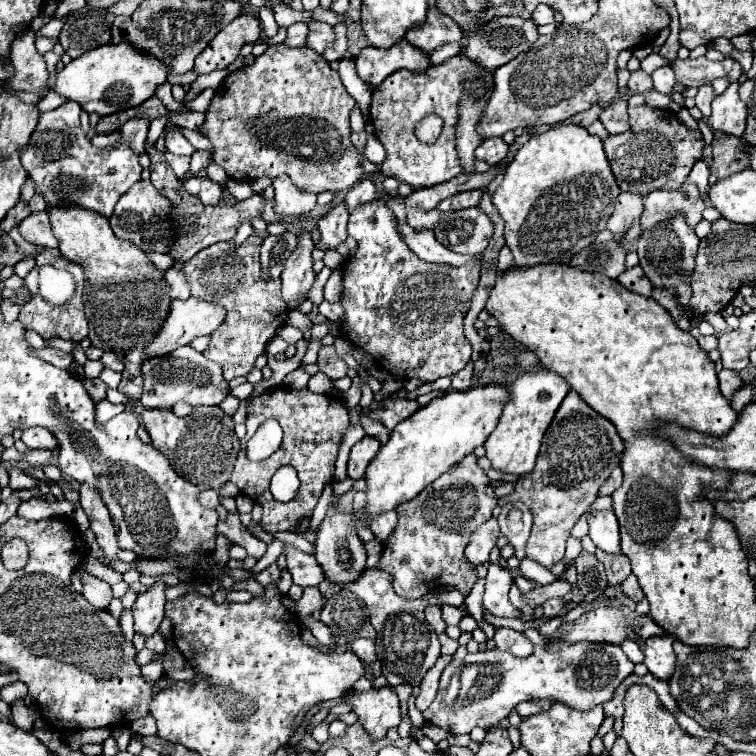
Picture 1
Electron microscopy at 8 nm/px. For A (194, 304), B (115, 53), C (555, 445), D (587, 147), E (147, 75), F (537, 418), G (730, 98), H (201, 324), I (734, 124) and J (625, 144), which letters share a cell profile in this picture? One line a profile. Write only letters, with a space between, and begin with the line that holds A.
A H
B E
C
D
F
G I
J

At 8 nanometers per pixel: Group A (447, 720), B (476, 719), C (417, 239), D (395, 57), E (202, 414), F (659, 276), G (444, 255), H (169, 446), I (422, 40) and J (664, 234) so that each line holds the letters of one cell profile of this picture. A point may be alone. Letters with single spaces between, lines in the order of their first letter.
A B
C G
D
E H
F J
I

